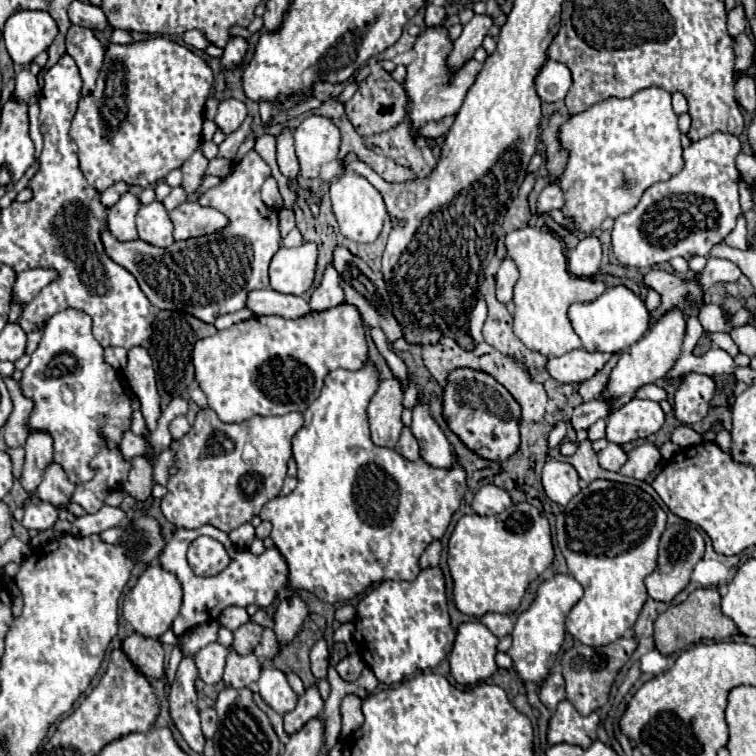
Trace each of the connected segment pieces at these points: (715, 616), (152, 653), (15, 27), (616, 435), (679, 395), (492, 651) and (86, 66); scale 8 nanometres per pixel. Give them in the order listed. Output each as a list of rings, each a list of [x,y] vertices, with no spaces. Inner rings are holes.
[[[698,588],[694,590],[682,604],[670,606],[666,612],[662,612],[654,622],[654,642],[656,650],[664,656],[670,656],[678,650],[684,650],[690,644],[696,644],[700,640],[726,640],[732,634],[736,634],[736,626],[730,618],[726,618],[720,612],[720,594],[716,588]]]
[[[132,632],[124,638],[122,650],[152,680],[164,674],[164,648],[158,638],[146,638],[138,632]]]
[[[20,10],[6,20],[2,30],[6,50],[16,64],[30,64],[36,54],[52,44],[56,34],[54,18],[42,10]]]
[[[634,398],[606,418],[606,440],[618,446],[644,440],[664,424],[664,412],[658,402]]]
[[[684,374],[680,386],[674,394],[674,416],[682,424],[696,424],[710,410],[710,400],[714,398],[716,384],[710,376]]]
[[[478,620],[464,622],[458,628],[450,652],[450,672],[462,686],[474,686],[498,672],[496,666],[498,638]]]
[[[72,26],[66,36],[66,52],[76,60],[82,76],[82,96],[92,92],[104,62],[104,48],[88,28]]]

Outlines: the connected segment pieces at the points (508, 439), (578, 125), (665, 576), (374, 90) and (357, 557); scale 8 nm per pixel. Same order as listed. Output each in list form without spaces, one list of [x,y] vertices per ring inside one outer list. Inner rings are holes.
[[[470,368],[450,372],[448,386],[444,388],[444,416],[450,430],[458,434],[470,450],[486,460],[506,460],[518,450],[520,406],[502,384],[484,372]]]
[[[646,88],[624,100],[608,98],[598,102],[590,110],[570,116],[570,120],[562,124],[560,144],[570,152],[566,172],[560,178],[560,186],[566,198],[562,212],[576,220],[576,228],[580,232],[590,234],[600,228],[604,218],[618,218],[620,214],[630,212],[648,186],[660,180],[668,180],[684,168],[676,120],[678,118],[670,106],[670,94],[660,88]]]
[[[674,524],[674,526],[668,526],[662,534],[662,540],[660,540],[660,558],[658,558],[658,566],[656,570],[646,576],[644,584],[646,584],[646,590],[648,594],[654,598],[654,600],[660,600],[660,602],[670,602],[676,594],[680,594],[688,582],[690,582],[690,574],[692,574],[692,568],[696,566],[696,562],[702,558],[704,554],[704,538],[702,534],[690,526],[690,524]]]
[[[386,70],[374,72],[360,82],[360,88],[352,96],[352,100],[346,102],[346,116],[356,128],[356,132],[362,136],[372,136],[390,130],[406,116],[406,94],[402,86],[394,82]]]
[[[366,360],[364,366],[360,370],[356,370],[356,372],[336,368],[336,370],[332,370],[324,378],[324,388],[322,388],[320,396],[304,410],[304,426],[292,438],[292,452],[294,452],[294,460],[298,464],[298,486],[288,496],[280,496],[280,498],[270,500],[262,508],[262,512],[260,512],[262,520],[270,520],[272,522],[272,534],[270,534],[270,538],[274,540],[276,548],[280,550],[280,554],[288,562],[288,570],[290,570],[288,580],[290,580],[290,584],[296,586],[296,588],[314,592],[320,600],[330,602],[330,604],[354,598],[356,594],[360,594],[362,590],[366,590],[374,582],[382,582],[382,580],[412,580],[420,572],[420,568],[418,568],[420,554],[434,540],[440,540],[444,536],[444,532],[446,532],[446,528],[450,524],[450,518],[458,510],[458,506],[460,506],[460,502],[464,498],[464,492],[466,492],[466,470],[464,470],[464,466],[460,462],[454,462],[452,468],[432,468],[422,458],[410,462],[404,456],[400,456],[396,450],[392,450],[392,448],[380,448],[380,446],[376,446],[370,440],[366,408],[368,408],[370,398],[376,394],[378,386],[380,386],[380,372],[378,372],[378,368],[370,360]]]

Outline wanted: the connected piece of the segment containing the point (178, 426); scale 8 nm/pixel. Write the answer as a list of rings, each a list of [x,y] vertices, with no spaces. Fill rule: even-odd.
[[[178,416],[178,418],[174,418],[172,422],[170,422],[170,434],[172,434],[172,438],[174,440],[180,440],[180,436],[186,436],[188,432],[190,432],[190,424],[188,424],[188,420],[186,420],[186,416]]]

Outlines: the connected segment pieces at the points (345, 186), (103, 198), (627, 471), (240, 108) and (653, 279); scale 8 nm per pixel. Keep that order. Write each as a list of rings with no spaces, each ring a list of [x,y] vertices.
[[[346,172],[344,176],[336,178],[330,184],[330,200],[332,200],[332,212],[346,238],[360,242],[360,244],[372,242],[378,238],[384,218],[386,218],[386,206],[384,206],[380,192],[366,178],[362,178],[356,172]]]
[[[118,182],[118,184],[110,186],[108,190],[104,190],[104,192],[100,194],[100,202],[104,204],[104,208],[110,208],[110,206],[114,206],[114,204],[116,204],[116,200],[118,200],[124,192],[128,192],[128,184]]]
[[[642,444],[642,446],[628,452],[628,462],[622,466],[620,474],[636,478],[636,480],[646,480],[648,474],[656,468],[656,464],[660,460],[662,460],[662,456],[656,446]]]
[[[228,98],[228,100],[222,100],[220,108],[218,108],[218,114],[214,118],[214,122],[218,124],[218,128],[226,134],[234,132],[242,120],[248,116],[248,108],[244,102],[240,100],[234,100],[234,98]]]
[[[650,270],[644,278],[646,286],[656,290],[662,298],[660,306],[650,312],[650,328],[664,316],[664,312],[670,312],[672,308],[684,308],[684,302],[690,304],[700,304],[704,298],[704,288],[700,286],[700,276],[696,274],[694,278],[680,278],[676,274],[668,274],[664,270]]]

